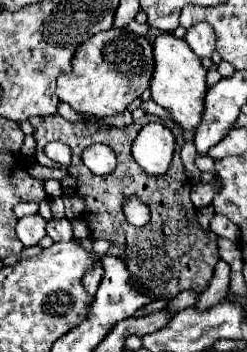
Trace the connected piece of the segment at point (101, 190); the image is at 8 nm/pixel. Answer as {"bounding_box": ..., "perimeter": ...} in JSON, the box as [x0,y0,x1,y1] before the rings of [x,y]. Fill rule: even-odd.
{"bounding_box":[29,114,219,298],"perimeter":[[[57,114],[33,116],[33,118],[29,118],[29,122],[35,128],[35,138],[37,138],[35,160],[41,166],[61,168],[61,164],[53,162],[45,156],[43,146],[51,140],[67,142],[73,152],[73,162],[71,162],[71,166],[67,166],[67,174],[71,174],[73,178],[79,180],[77,192],[85,198],[83,220],[93,230],[93,238],[107,238],[107,240],[113,240],[113,244],[117,244],[117,246],[127,244],[131,248],[131,252],[123,260],[129,264],[133,278],[141,286],[145,286],[153,294],[153,298],[175,298],[179,292],[189,290],[189,288],[201,294],[207,288],[207,284],[213,276],[213,268],[219,260],[217,236],[213,232],[203,232],[201,228],[197,228],[199,224],[197,224],[197,216],[195,216],[195,206],[189,198],[191,182],[185,176],[183,164],[179,158],[179,150],[183,144],[183,132],[179,130],[179,126],[175,126],[171,120],[165,120],[165,124],[171,128],[171,132],[177,138],[177,152],[173,156],[173,164],[171,164],[167,176],[151,178],[135,164],[135,160],[131,160],[131,144],[135,140],[137,132],[141,130],[141,126],[149,120],[153,120],[153,118],[145,116],[139,122],[133,122],[131,126],[127,126],[123,130],[121,128],[101,130],[95,124],[91,124],[89,120],[81,120],[75,124]],[[95,142],[105,142],[115,152],[117,168],[111,174],[95,176],[81,162],[81,152]],[[129,196],[141,198],[141,202],[147,204],[151,210],[151,220],[143,228],[135,228],[133,224],[129,224],[123,214],[123,202]]]}

